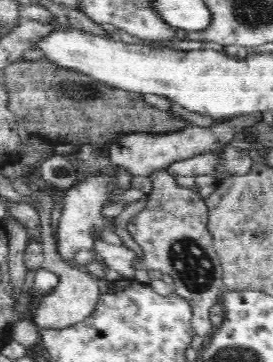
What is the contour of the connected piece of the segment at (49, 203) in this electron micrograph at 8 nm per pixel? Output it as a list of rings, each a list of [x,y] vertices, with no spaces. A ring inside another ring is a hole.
[[[44,190],[31,192],[28,195],[30,195],[32,205],[38,211],[39,217],[43,221],[41,231],[35,235],[42,244],[45,259],[42,269],[54,273],[60,279],[57,286],[46,297],[42,297],[36,301],[34,312],[31,313],[30,317],[42,329],[63,329],[77,322],[82,322],[94,312],[95,307],[101,300],[98,279],[83,268],[70,266],[60,259],[57,247],[55,246],[55,238],[52,234],[56,230],[56,226],[48,221],[52,218],[54,196]]]

